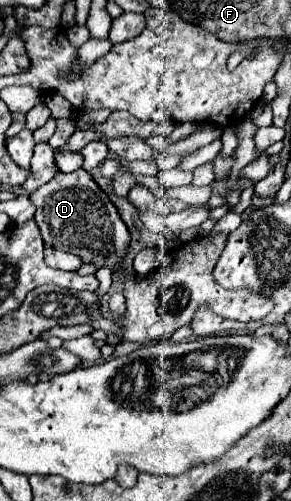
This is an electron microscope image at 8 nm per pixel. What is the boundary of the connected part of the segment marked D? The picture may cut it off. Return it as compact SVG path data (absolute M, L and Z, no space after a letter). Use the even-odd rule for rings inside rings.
M85 169L55 175L49 183L45 183L45 187L39 187L35 193L31 193L29 199L37 207L35 221L47 245L65 253L73 253L81 257L83 263L93 263L97 269L109 267L115 277L129 277L123 271L123 259L127 255L131 235L115 205Z

